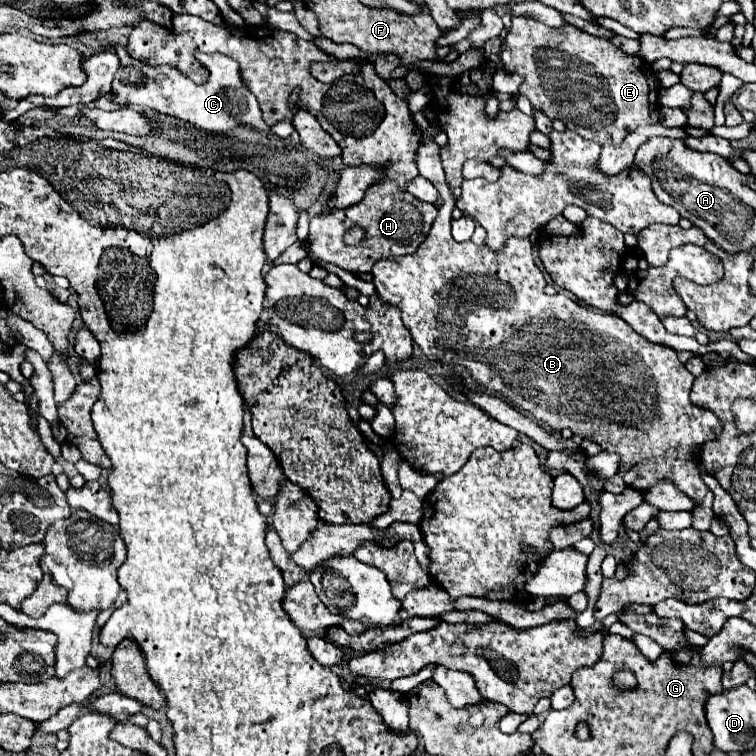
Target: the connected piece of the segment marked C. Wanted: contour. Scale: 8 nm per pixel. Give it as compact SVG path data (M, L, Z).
M116 46L116 54L122 60L122 68L118 70L118 76L114 76L110 90L114 102L130 104L134 108L152 108L160 114L174 116L208 132L228 132L236 124L270 132L270 126L266 126L266 122L262 120L262 112L256 96L240 80L236 60L222 54L210 54L208 82L194 84L190 78L182 76L176 68L150 68L130 58L124 46Z

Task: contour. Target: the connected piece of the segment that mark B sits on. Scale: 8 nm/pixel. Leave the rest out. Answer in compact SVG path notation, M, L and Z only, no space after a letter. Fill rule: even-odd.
M424 138L422 140L422 148L418 148L418 170L420 170L420 176L428 178L430 182L436 184L438 192L440 192L440 198L442 198L442 204L438 208L438 216L430 228L430 234L426 236L426 240L418 246L418 250L412 254L412 256L400 256L400 258L392 258L392 260L380 260L378 264L374 264L372 268L372 284L376 286L378 290L378 298L382 304L388 304L388 306L394 306L400 310L400 316L402 316L402 322L404 326L410 330L412 334L412 340L422 348L422 352L434 360L434 362L440 362L440 364L446 364L446 366L452 366L452 370L456 372L458 366L464 368L472 378L474 382L504 398L506 402L510 402L514 408L526 412L530 418L534 418L536 422L540 422L542 426L546 426L550 432L560 432L564 428L570 428L576 436L584 438L584 440L590 440L590 442L596 442L604 452L614 452L620 456L620 462L618 462L618 476L624 478L626 486L628 488L634 488L638 492L648 492L654 484L658 484L660 480L672 480L674 486L678 490L682 490L688 498L692 498L696 502L694 510L690 510L692 514L692 528L694 530L710 530L710 524L714 520L714 512L712 512L712 492L710 488L704 484L702 476L700 476L700 468L698 468L698 450L718 438L722 434L722 420L706 410L706 408L700 408L696 404L692 404L690 400L690 390L692 390L692 382L694 382L694 376L684 368L684 364L680 364L678 356L676 356L676 350L664 346L664 344L654 344L650 340L646 340L644 336L640 336L638 332L632 330L630 324L626 324L618 314L612 314L612 312L596 312L594 308L586 308L578 302L574 302L572 298L568 298L566 294L554 294L554 296L548 296L544 294L544 286L546 286L546 280L542 276L542 272L536 268L534 260L532 260L532 244L528 238L524 240L508 240L506 242L506 250L504 252L490 252L486 246L474 246L470 240L468 242L462 242L458 244L452 234L450 234L450 222L452 222L452 210L454 210L454 198L450 196L450 190L446 188L446 180L444 180L444 168L440 164L440 148L436 146L434 140L428 140Z

